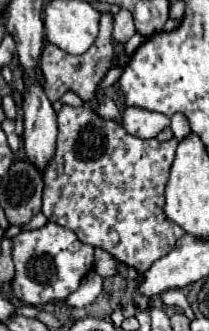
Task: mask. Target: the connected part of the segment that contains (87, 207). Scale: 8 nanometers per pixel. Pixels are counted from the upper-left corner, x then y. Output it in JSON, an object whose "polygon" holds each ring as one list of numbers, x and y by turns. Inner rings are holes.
{"polygon":[[63,105,57,115,57,123,57,149,53,159,43,169,43,215,49,221,75,231,83,243,109,251,123,265,137,271,147,271,157,259,175,247,179,237,185,235,185,231,175,221,169,221,163,211,165,185,179,141,175,137,163,143,157,139,133,137,119,123,101,119,87,107]]}

